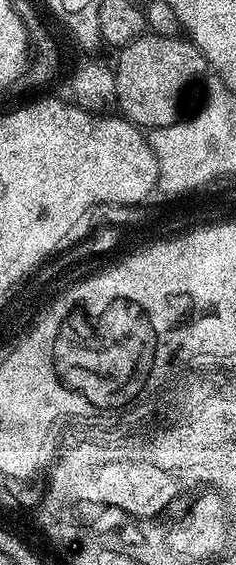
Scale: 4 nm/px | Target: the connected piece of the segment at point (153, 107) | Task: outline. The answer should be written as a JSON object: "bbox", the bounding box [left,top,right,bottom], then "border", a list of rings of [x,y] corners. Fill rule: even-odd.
{"bbox":[113,33,209,129],"border":[[[144,33],[137,41],[122,48],[118,55],[119,60],[113,63],[117,81],[117,107],[140,129],[168,127],[180,122],[179,106],[182,105],[187,90],[199,78],[202,80],[209,71],[201,49],[197,49],[186,37]]]}

